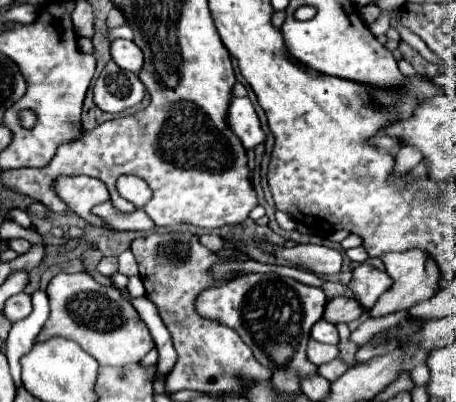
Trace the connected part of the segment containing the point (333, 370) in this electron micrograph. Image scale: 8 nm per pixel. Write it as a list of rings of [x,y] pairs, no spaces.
[[[333,359],[331,363],[325,363],[325,365],[319,367],[319,375],[325,377],[327,381],[335,381],[335,379],[339,379],[351,365],[353,365],[353,363],[347,365],[347,363],[343,363],[341,359]]]

